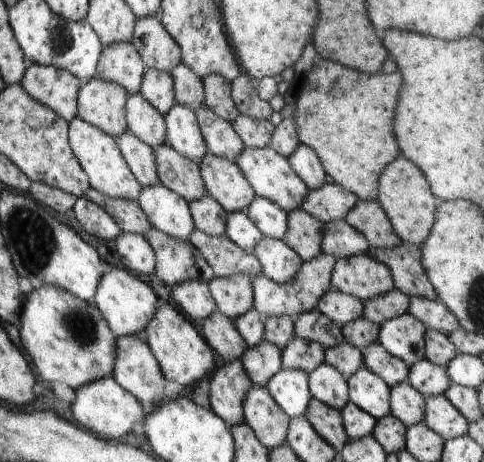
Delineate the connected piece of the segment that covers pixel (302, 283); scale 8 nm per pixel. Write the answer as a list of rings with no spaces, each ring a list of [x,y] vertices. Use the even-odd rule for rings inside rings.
[[[318,255],[318,257],[304,262],[300,271],[296,273],[296,277],[288,283],[274,283],[272,279],[266,279],[263,274],[256,275],[250,279],[252,293],[254,293],[253,308],[258,311],[258,315],[263,320],[272,316],[286,315],[292,319],[292,323],[295,323],[298,315],[316,309],[320,299],[328,294],[328,291],[334,289],[331,285],[331,276],[336,261],[332,255]]]

